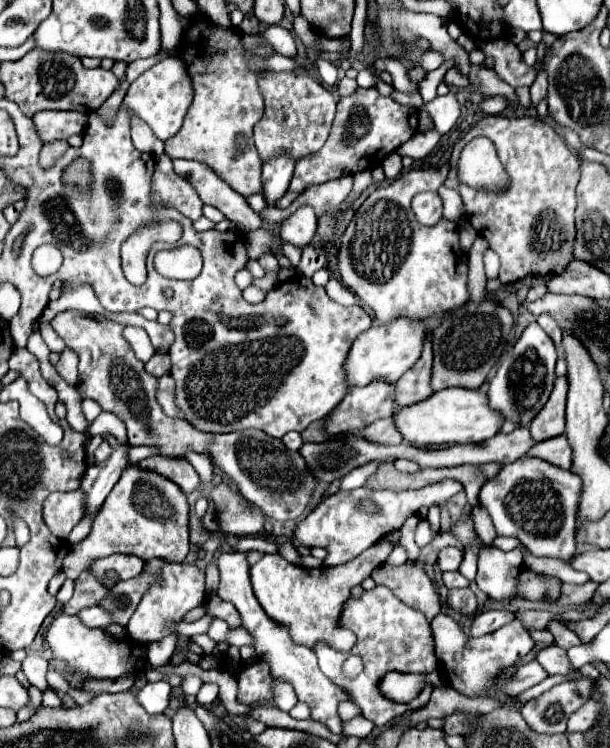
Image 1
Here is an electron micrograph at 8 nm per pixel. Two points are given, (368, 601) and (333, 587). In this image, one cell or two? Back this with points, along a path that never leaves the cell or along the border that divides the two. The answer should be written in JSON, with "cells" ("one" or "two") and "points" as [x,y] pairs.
{"cells":"two","points":[[345,651],[353,648],[356,636],[350,630],[340,627],[338,621],[340,620],[345,602],[351,596]]}

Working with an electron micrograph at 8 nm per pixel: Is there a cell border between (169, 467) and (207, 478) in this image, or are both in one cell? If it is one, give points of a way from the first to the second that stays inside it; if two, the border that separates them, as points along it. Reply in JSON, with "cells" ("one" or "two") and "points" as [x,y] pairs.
{"cells":"two","points":[[187,459],[191,463],[191,466],[193,466],[193,468],[197,471],[197,474],[199,474],[201,484]]}

